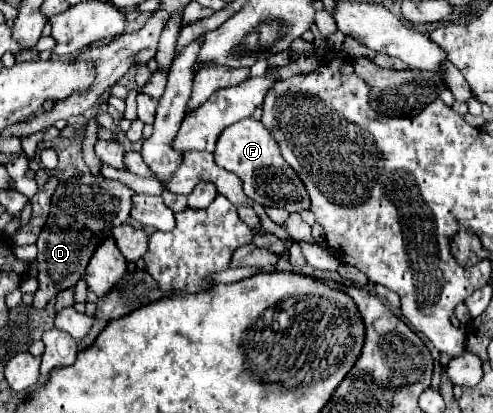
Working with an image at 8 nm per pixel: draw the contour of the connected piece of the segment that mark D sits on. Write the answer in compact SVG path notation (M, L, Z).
M82 174L60 182L54 196L50 216L38 236L38 290L34 292L34 306L44 308L60 290L76 286L100 242L112 230L130 218L130 204L136 192L118 180L104 176Z

